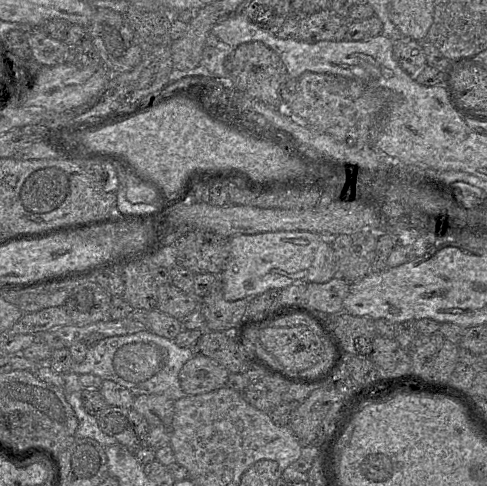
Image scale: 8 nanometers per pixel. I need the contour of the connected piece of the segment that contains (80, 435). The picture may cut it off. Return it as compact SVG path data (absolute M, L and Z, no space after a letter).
M81 392L66 393L66 399L73 408L78 427L75 431L75 439L91 438L100 443L102 446L120 445L118 441L106 435L98 426L94 415L91 415L84 407Z

